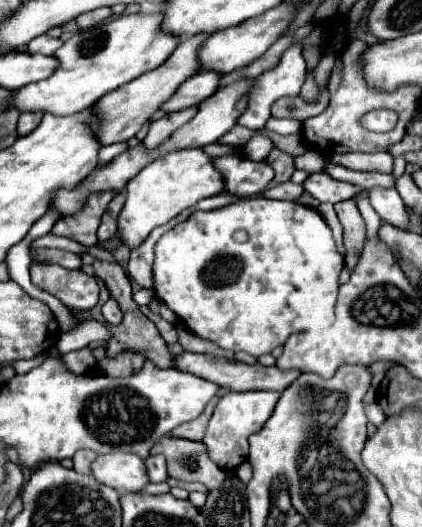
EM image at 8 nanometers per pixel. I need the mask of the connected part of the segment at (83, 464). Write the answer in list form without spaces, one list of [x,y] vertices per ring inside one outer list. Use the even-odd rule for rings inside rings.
[[[79,450],[75,456],[73,456],[73,462],[75,462],[75,470],[79,474],[91,474],[91,464],[93,460],[97,458],[97,454],[93,450]]]

